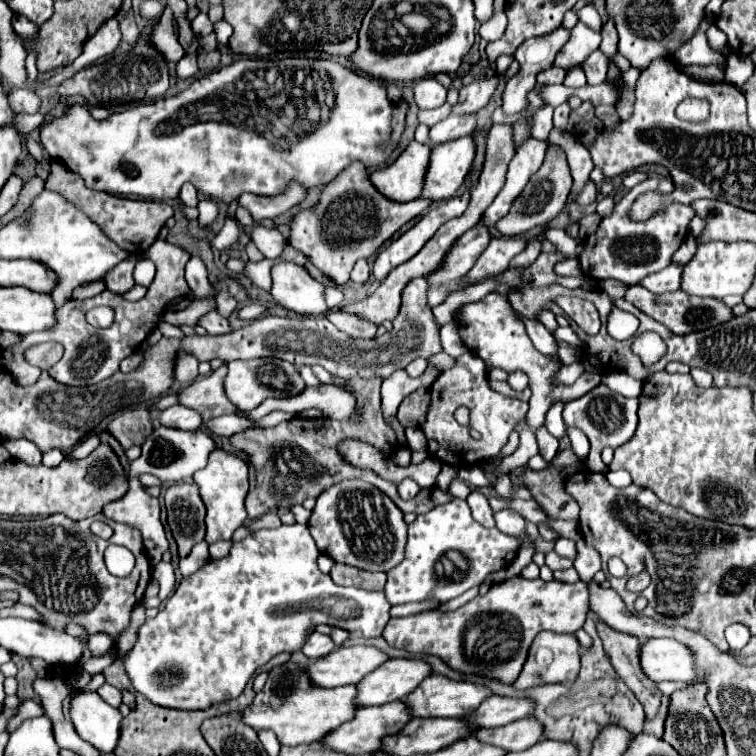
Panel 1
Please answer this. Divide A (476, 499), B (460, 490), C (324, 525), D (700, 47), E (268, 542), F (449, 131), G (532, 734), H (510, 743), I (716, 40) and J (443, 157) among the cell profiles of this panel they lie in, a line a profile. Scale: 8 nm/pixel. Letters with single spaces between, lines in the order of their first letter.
A
B
C
D
E
F
G H
I
J

